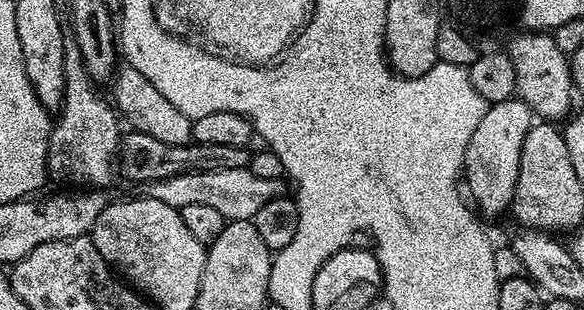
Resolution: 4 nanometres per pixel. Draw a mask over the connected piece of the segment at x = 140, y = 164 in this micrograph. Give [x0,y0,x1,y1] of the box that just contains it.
[118,131,253,185]

